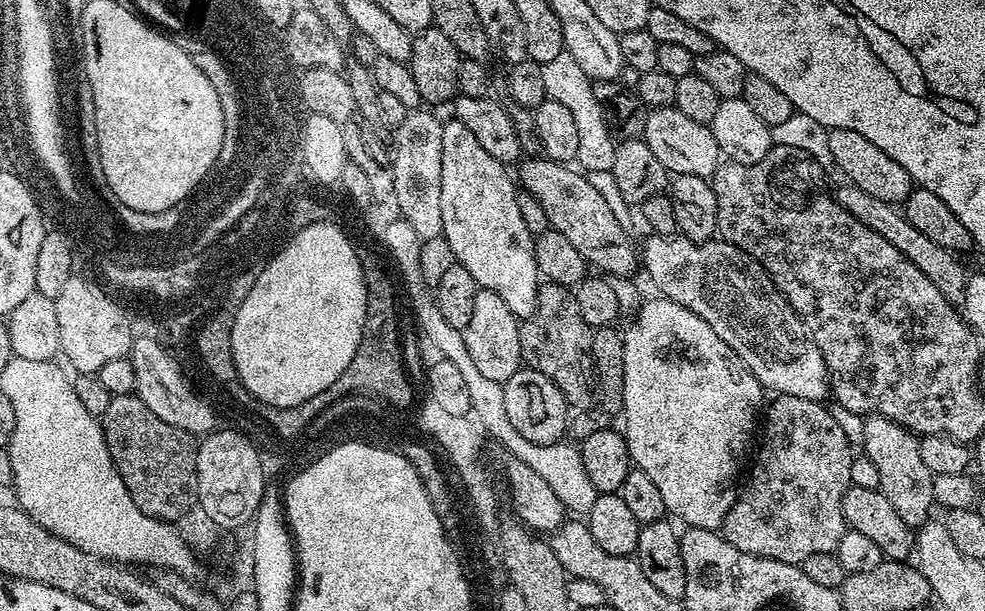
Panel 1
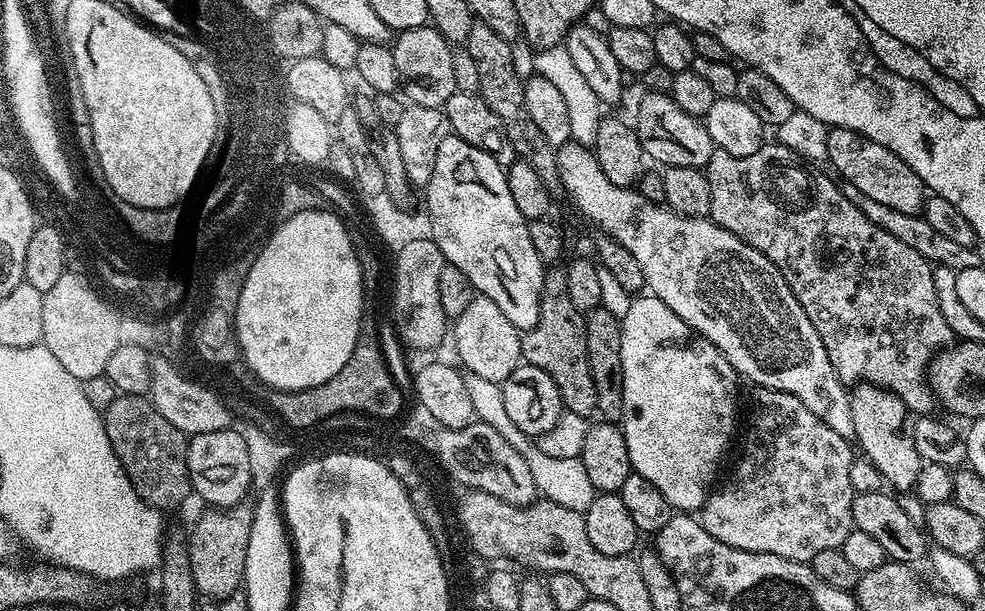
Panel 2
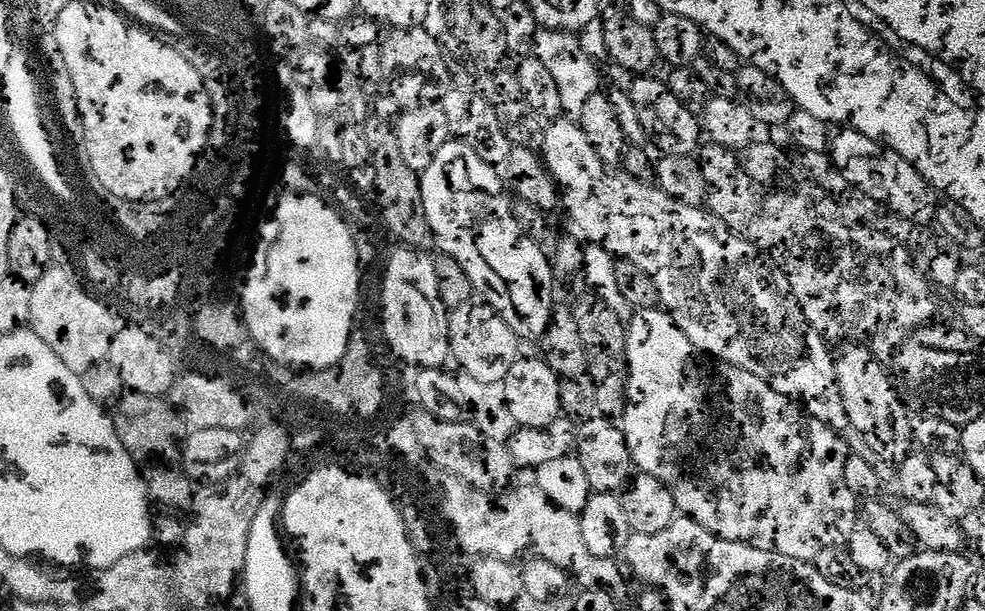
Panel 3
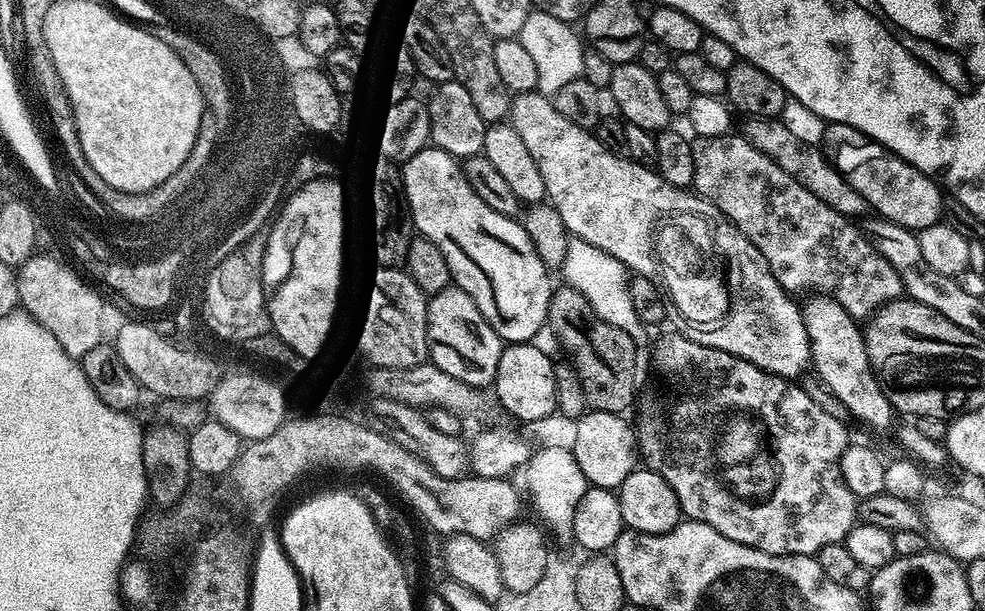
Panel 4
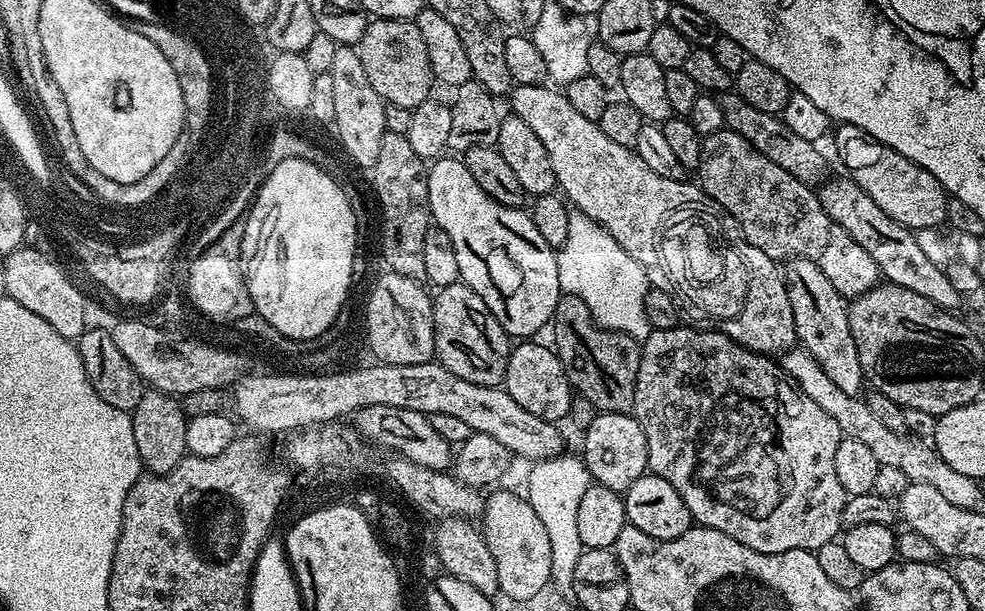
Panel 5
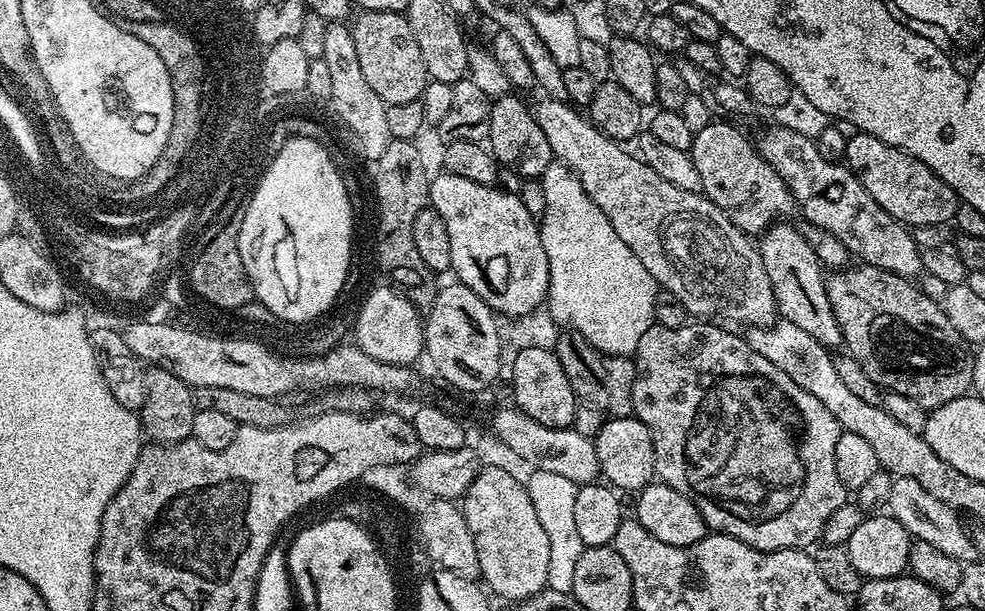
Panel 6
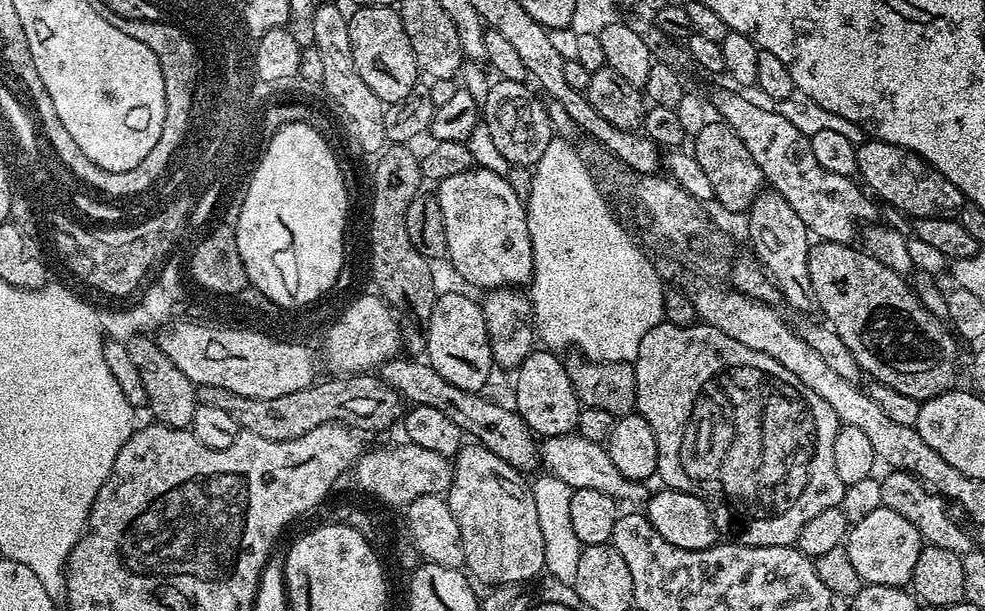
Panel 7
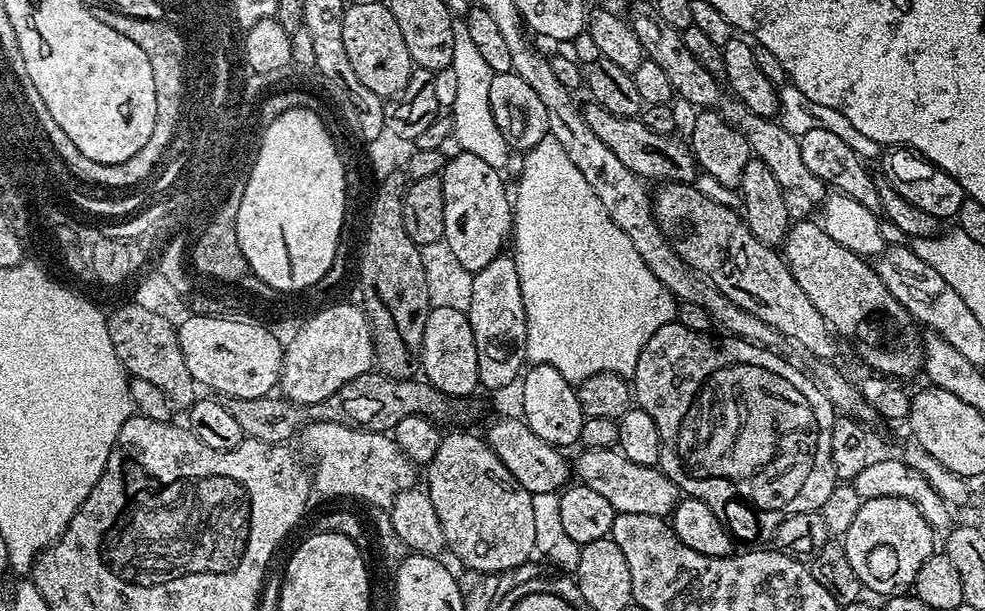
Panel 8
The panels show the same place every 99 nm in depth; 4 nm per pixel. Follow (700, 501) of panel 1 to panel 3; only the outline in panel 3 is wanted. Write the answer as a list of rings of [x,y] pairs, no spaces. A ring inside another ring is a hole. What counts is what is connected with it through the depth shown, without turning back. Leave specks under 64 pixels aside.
[[[660,306],[635,309],[627,321],[624,337],[628,381],[624,412],[619,416],[618,423],[626,438],[630,458],[639,471],[665,482],[675,481],[681,475],[680,451],[687,446],[688,439],[704,424],[704,388],[692,377],[692,372],[688,369],[694,355],[692,343],[682,329],[672,321],[672,313]]]

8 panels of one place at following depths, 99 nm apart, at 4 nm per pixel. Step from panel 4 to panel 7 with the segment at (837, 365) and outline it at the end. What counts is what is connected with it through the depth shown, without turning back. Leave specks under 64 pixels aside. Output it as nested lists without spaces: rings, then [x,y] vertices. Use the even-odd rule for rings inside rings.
[[[761,190],[748,207],[748,240],[752,243],[755,259],[760,261],[768,277],[776,283],[783,303],[797,308],[800,312],[813,311],[816,308],[814,286],[810,286],[810,266],[808,250],[810,233],[808,227],[794,214],[794,209],[782,194],[771,190]]]

